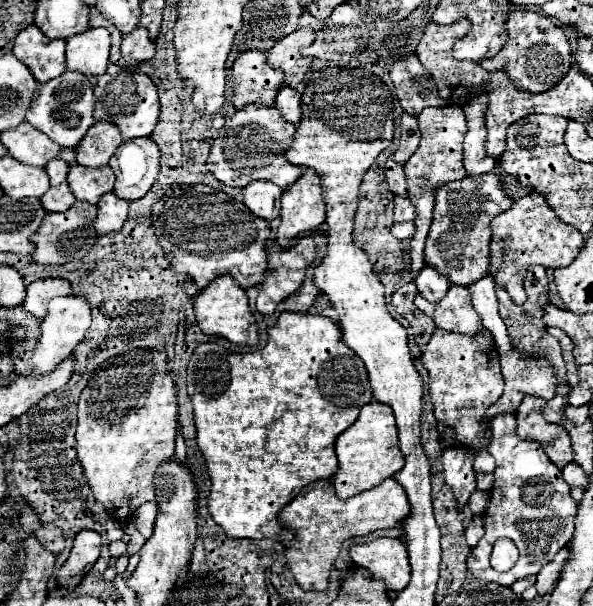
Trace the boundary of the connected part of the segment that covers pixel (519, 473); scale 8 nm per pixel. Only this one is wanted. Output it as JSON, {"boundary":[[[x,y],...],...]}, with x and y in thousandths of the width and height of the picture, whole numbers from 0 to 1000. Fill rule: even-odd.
{"boundary":[[[836,683],[830,690],[830,729],[823,736],[823,746],[836,756],[836,792],[830,802],[830,818],[840,818],[840,825],[830,825],[826,832],[847,832],[847,845],[870,845],[887,848],[887,858],[877,861],[857,861],[857,858],[820,858],[820,881],[806,894],[806,901],[789,917],[789,941],[806,954],[820,960],[840,960],[847,967],[863,967],[867,957],[907,947],[917,931],[924,931],[944,904],[951,904],[968,878],[968,855],[971,855],[971,828],[961,818],[961,802],[948,789],[948,776],[938,772],[927,756],[917,749],[911,729],[880,726],[870,716],[870,683]],[[853,884],[863,894],[870,894],[877,908],[877,924],[867,931],[857,944],[836,944],[826,931],[826,911],[836,888]]]}

